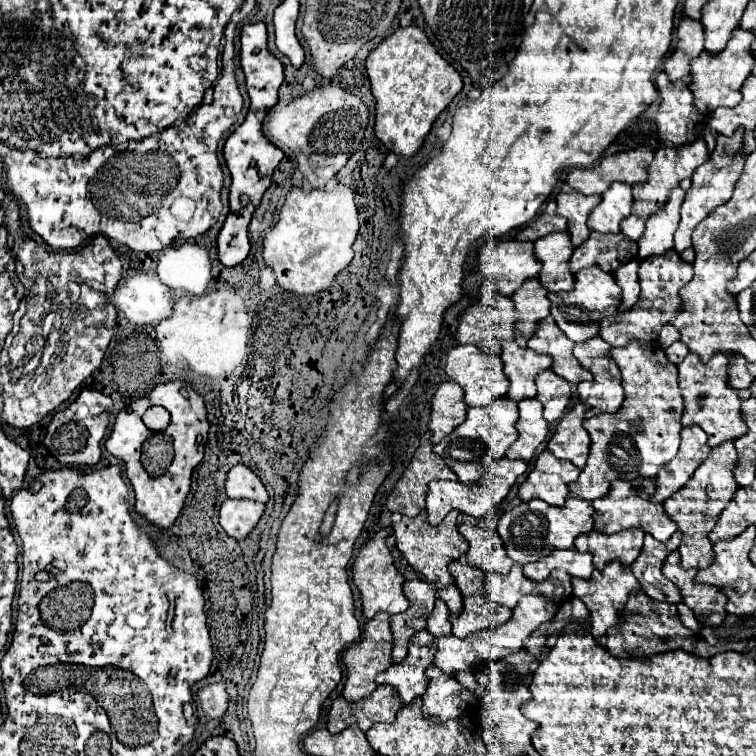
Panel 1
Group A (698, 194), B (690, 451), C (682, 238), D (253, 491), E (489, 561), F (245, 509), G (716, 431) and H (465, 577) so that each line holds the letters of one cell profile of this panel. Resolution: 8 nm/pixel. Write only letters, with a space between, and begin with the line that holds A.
A C
B
D
E
F
G
H

